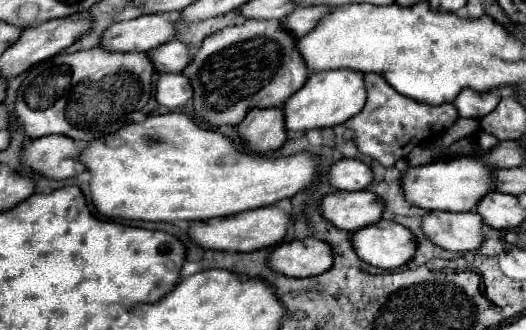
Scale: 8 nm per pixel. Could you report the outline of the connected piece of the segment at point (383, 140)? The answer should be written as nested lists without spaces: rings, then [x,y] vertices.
[[[366,74],[364,86],[368,92],[366,106],[360,114],[344,122],[344,126],[354,132],[354,144],[362,154],[376,158],[386,168],[404,160],[422,142],[440,138],[458,120],[458,112],[452,104],[428,106],[426,102],[404,98],[402,94],[396,94],[396,90],[392,90],[392,86],[388,86],[378,74]]]

